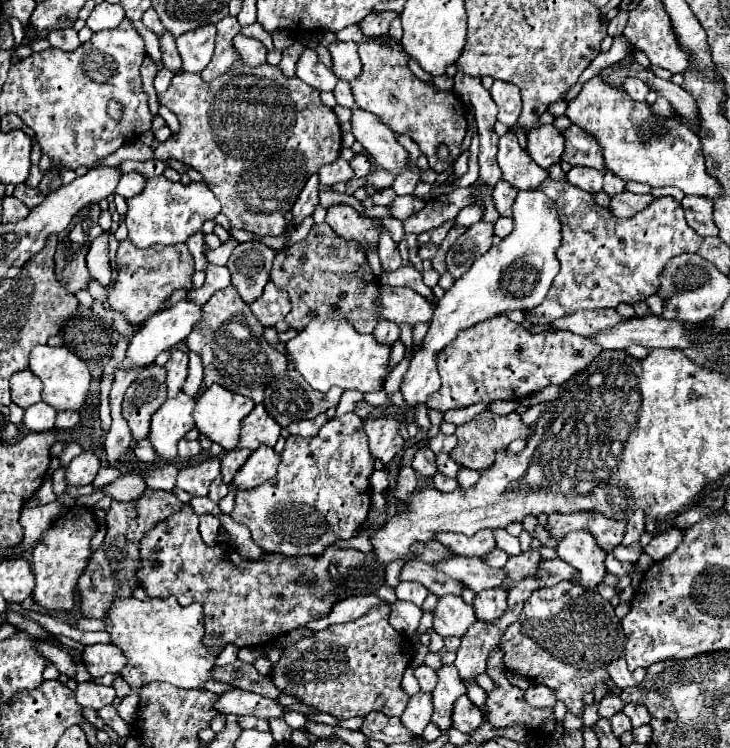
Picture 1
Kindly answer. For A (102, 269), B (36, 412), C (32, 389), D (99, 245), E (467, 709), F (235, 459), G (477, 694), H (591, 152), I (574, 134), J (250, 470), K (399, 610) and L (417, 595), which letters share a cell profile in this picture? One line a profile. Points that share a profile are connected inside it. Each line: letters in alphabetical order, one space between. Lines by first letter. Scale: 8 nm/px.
A D
B
C
E
F
G
H I
J
K
L

